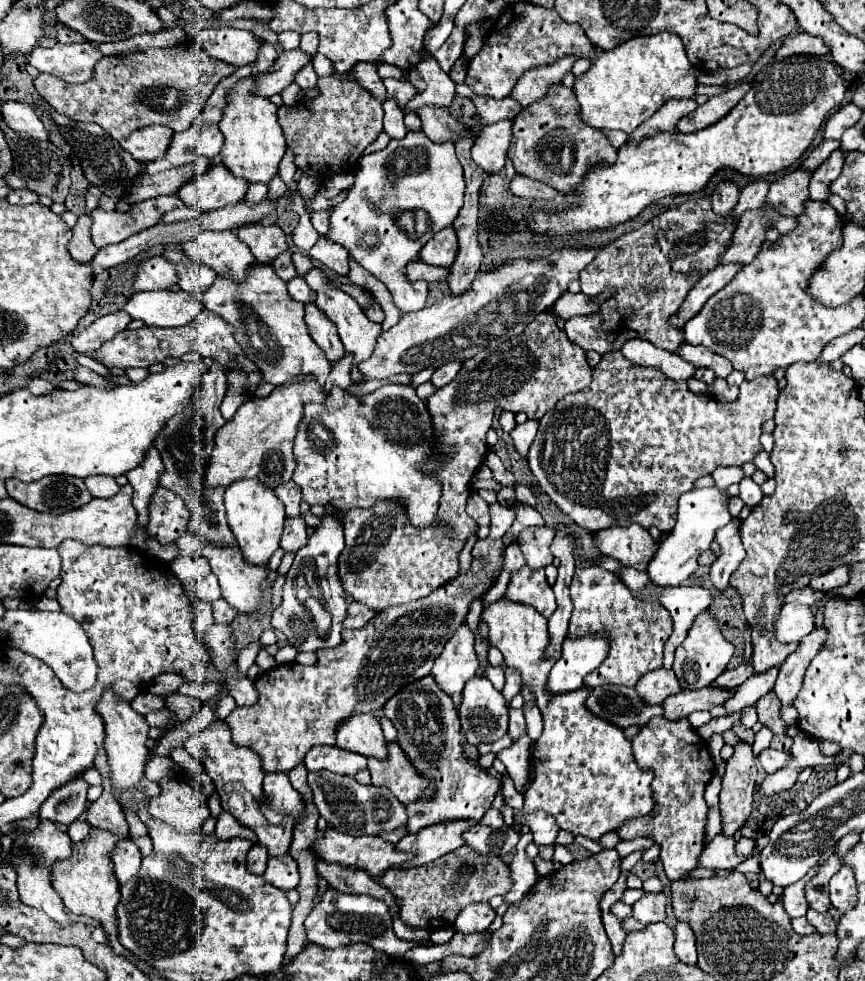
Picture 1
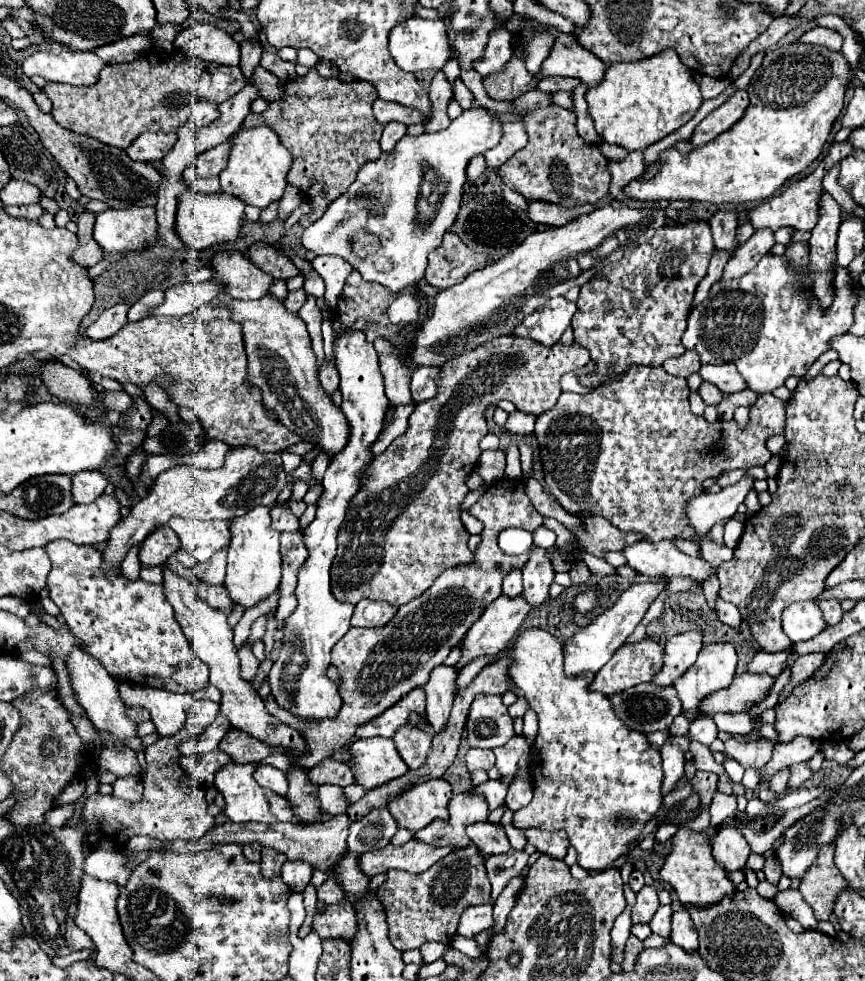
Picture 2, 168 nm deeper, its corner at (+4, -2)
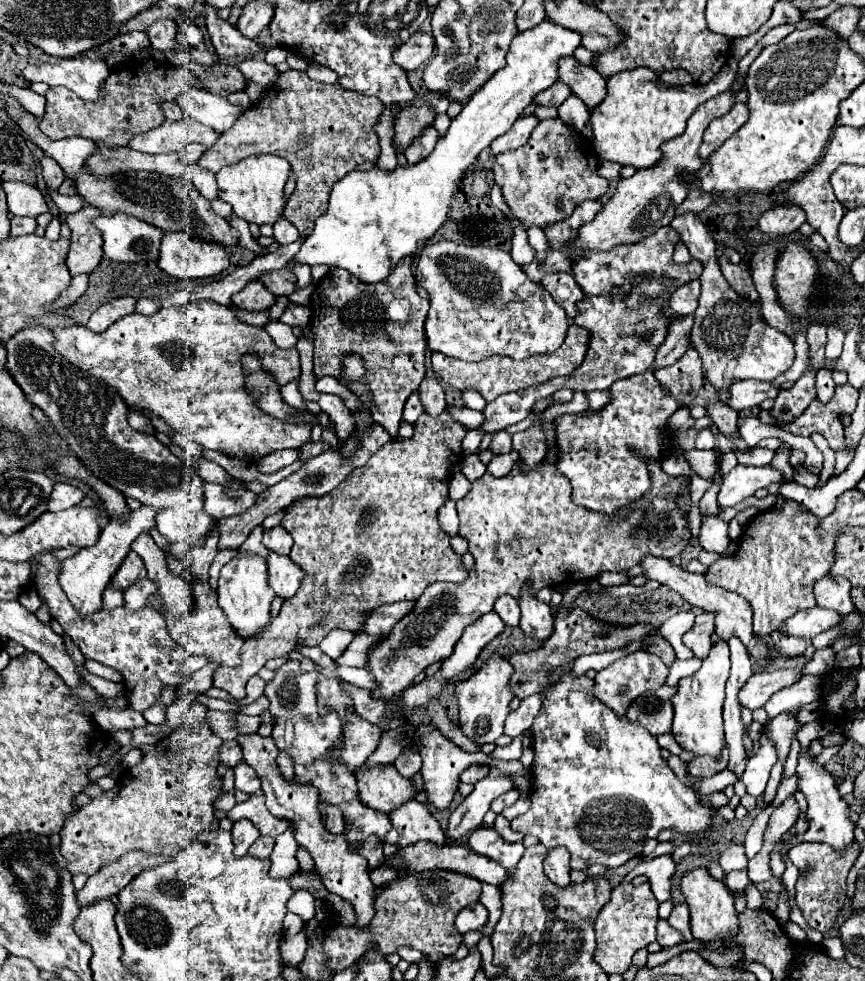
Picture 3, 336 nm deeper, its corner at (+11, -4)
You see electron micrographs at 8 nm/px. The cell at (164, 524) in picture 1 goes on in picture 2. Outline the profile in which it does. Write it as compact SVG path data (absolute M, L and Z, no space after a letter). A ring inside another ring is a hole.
M163 525L145 537L141 553L139 553L139 561L145 567L163 565L175 551L179 551L179 547L181 543L175 531L169 525Z

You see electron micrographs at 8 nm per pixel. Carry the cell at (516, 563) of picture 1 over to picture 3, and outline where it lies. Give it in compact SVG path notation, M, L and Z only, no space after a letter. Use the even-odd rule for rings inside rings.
M500 597L494 605L494 611L500 615L500 619L510 625L510 627L518 627L520 625L520 607L518 607L518 601L514 597Z

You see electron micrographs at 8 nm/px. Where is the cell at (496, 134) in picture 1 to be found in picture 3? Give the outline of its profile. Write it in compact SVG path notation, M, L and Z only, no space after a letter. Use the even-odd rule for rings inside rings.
M524 115L524 117L520 117L520 119L512 125L512 129L510 129L508 133L504 133L504 135L500 135L496 141L492 141L492 145L490 145L492 157L496 157L498 153L504 153L504 151L510 151L510 149L518 149L518 147L526 145L526 141L528 141L532 129L534 129L538 123L540 123L540 121L538 121L538 117L534 117L534 115Z

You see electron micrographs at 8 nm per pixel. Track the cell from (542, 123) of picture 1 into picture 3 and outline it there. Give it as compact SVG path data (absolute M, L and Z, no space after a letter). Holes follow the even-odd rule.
M560 119L540 121L528 143L516 151L500 153L492 169L506 205L524 229L532 225L544 229L556 221L564 221L578 203L600 199L608 191L608 181L596 173L598 157Z

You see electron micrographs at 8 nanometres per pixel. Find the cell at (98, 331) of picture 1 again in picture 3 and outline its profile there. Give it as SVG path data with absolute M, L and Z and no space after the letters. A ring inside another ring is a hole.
M120 297L120 299L112 299L108 303L104 303L100 309L96 309L90 317L90 321L86 323L86 327L94 333L106 331L112 323L116 323L120 317L130 315L136 307L136 299L134 297Z

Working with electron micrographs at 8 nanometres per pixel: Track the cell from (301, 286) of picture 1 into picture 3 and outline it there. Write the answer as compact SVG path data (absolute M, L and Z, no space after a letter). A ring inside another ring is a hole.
M290 303L284 311L284 315L280 317L282 323L290 325L290 327L308 327L310 321L312 321L312 309L308 305L296 305L296 303Z

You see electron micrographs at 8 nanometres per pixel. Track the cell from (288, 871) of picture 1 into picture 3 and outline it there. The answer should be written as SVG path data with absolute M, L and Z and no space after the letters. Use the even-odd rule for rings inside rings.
M258 837L252 843L252 847L250 847L248 853L252 857L258 857L258 859L268 859L270 853L272 853L272 849L274 849L274 839L272 837Z

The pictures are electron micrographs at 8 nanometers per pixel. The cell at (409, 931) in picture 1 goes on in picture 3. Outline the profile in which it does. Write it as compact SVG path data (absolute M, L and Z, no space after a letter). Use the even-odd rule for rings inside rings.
M420 841L420 845L412 845L412 849L400 849L394 859L386 857L384 863L386 865L394 865L396 869L400 869L402 865L408 865L410 873L424 871L424 869L448 869L448 871L462 873L462 875L474 877L474 879L478 879L482 883L490 883L490 885L502 885L504 877L506 877L506 869L500 863L496 863L496 861L484 857L484 855L478 855L478 853L470 851L468 847L462 847L462 845L438 847L438 845L432 845L428 841Z

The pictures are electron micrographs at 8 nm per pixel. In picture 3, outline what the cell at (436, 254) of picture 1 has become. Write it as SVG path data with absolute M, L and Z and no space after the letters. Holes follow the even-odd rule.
M452 241L430 243L418 257L414 277L430 297L430 311L426 317L426 341L430 351L440 351L462 361L482 361L490 355L526 359L538 353L552 353L566 339L568 319L564 309L552 301L550 293L540 283L528 279L506 251L496 247L468 247Z

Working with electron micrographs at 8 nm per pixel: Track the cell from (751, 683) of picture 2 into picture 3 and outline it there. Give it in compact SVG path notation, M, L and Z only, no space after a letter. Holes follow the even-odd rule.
M782 669L782 671L764 671L764 673L754 673L746 685L742 687L738 699L740 699L740 705L748 707L748 709L758 709L758 707L764 707L766 701L778 693L780 689L784 687L790 687L794 685L796 681L802 679L802 671L800 669Z

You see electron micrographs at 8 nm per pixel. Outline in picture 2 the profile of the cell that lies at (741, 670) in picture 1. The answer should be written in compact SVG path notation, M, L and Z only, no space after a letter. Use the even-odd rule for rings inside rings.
M757 651L753 655L753 659L747 663L747 671L749 673L767 673L771 677L777 677L783 669L785 659L787 659L787 651L781 651L775 655L769 655L765 651Z

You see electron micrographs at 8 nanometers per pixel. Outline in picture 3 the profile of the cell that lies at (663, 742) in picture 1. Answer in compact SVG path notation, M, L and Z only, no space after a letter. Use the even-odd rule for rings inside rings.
M694 869L688 871L682 877L682 893L686 897L686 903L690 907L690 921L692 921L692 935L694 939L702 943L710 941L726 941L728 937L734 937L738 931L738 915L734 911L734 899L728 893L728 889L710 877L706 869Z

